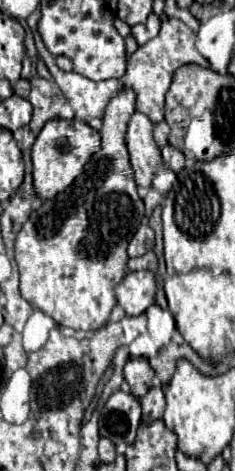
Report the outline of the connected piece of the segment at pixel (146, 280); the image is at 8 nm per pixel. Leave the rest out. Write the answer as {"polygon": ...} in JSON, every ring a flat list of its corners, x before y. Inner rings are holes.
{"polygon":[[150,270,128,272,114,292,128,316,140,316,156,300,156,278]]}

